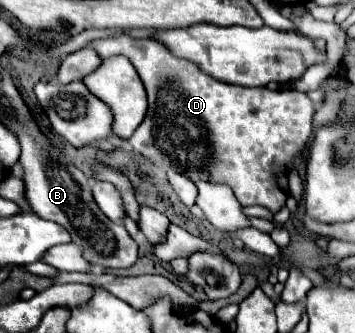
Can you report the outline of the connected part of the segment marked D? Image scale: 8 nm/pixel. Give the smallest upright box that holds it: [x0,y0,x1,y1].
[89,31,315,213]

